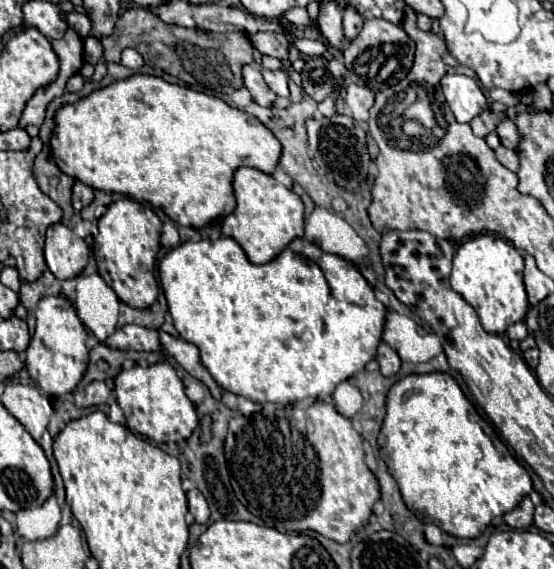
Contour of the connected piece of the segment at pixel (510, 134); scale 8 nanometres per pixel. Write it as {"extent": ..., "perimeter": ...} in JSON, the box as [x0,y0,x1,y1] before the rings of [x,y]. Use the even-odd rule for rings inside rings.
{"extent":[496,118,518,148],"perimeter":[[[504,118],[498,126],[496,126],[496,134],[500,138],[500,142],[506,146],[506,148],[516,148],[516,142],[518,142],[518,130],[516,130],[516,124],[510,120],[510,118]]]}

